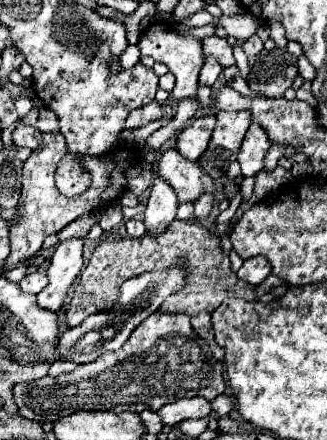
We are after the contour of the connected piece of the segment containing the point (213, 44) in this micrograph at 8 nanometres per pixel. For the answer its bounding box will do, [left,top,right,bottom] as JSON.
[203,36,235,68]

